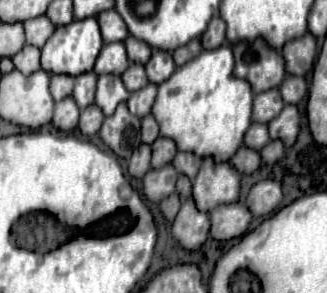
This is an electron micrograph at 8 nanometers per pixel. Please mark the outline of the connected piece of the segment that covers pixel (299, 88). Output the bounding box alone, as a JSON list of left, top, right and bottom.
[280,76,308,104]

